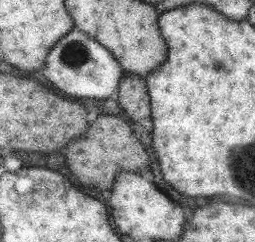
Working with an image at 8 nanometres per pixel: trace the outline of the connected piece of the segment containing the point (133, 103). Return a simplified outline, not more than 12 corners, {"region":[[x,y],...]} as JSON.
{"region":[[124,71],[117,103],[136,125],[150,117],[144,78]]}

